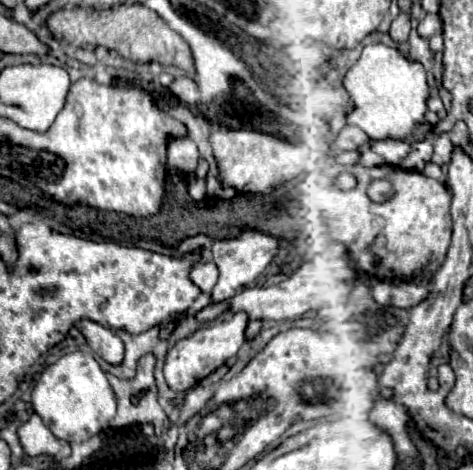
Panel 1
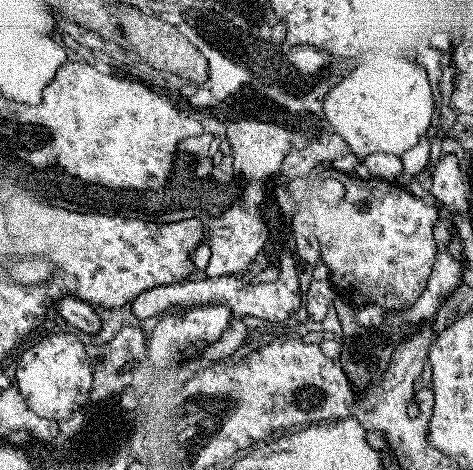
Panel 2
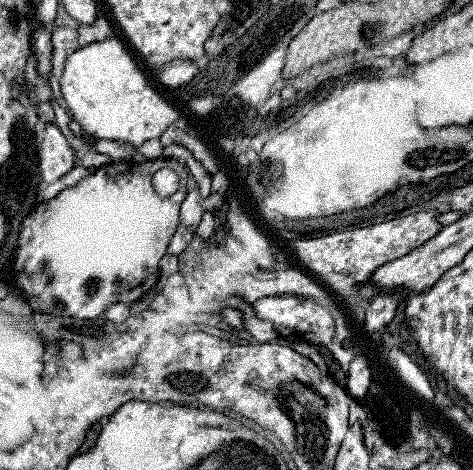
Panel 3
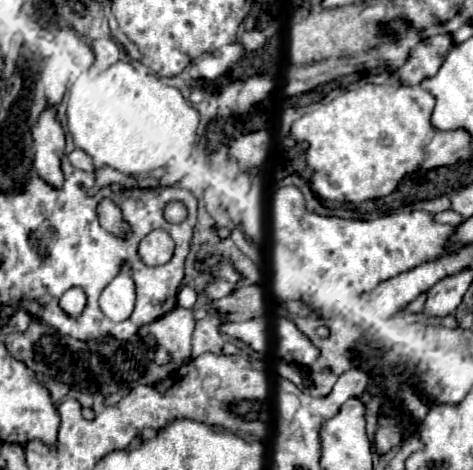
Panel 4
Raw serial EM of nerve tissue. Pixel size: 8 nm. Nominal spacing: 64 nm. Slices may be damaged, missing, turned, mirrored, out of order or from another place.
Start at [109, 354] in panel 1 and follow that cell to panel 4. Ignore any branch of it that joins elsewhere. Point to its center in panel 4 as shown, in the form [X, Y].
[441, 301]

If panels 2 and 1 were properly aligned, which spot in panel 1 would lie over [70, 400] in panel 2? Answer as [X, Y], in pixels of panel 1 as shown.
[87, 421]

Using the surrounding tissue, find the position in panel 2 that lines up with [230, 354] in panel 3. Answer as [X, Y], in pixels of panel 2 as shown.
[259, 371]

